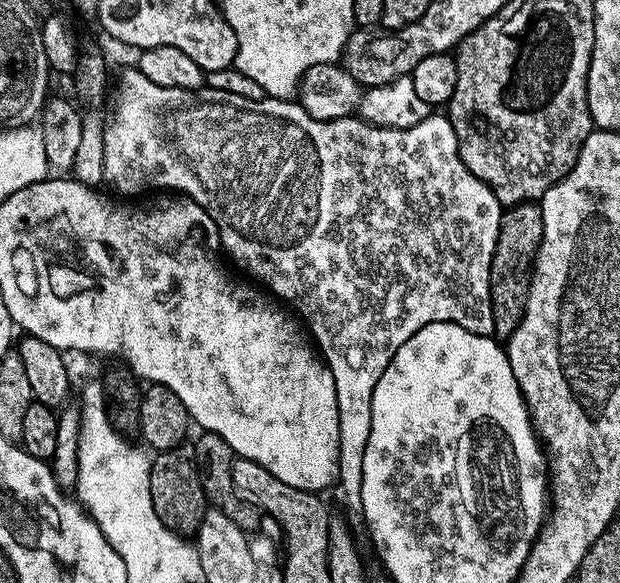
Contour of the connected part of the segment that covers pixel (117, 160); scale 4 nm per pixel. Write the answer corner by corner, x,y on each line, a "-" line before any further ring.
130,66
123,70
122,77
118,80
118,97
114,100
114,121
110,125
105,125
102,141
102,174
107,181
111,180
120,191
127,192
130,195
127,197
130,198
137,197
134,195
145,188
173,190
175,193
189,196
216,222
225,255
231,261
234,259
240,267
247,268
255,276
253,279
269,289
279,301
285,302
291,309
294,307
299,312
297,315
304,321
313,343
320,349
336,382
336,406
340,418
337,487
342,488
342,496
354,514
361,513
364,446
368,446
368,430
372,430
372,390
376,390
376,382
380,382
380,374
388,370
388,362
392,362
396,350
400,350
400,346
404,346
404,342
408,342
408,338
412,338
416,330
432,322
452,322
456,326
464,326
464,330
472,334
481,336
491,335
494,331
490,301
490,267
492,254
496,250
504,205
488,185
480,182
480,178
476,178
476,174
472,174
472,170
464,166
458,153
458,139
449,115
431,114
424,118
424,122
411,128
377,128
375,124
367,124
365,120
354,116
345,116
339,120
317,120
309,116
301,103
293,99
249,100
239,98
237,94
228,94
228,90
212,90
205,86
192,90
156,86
156,82
144,78
144,74
138,71
137,67

